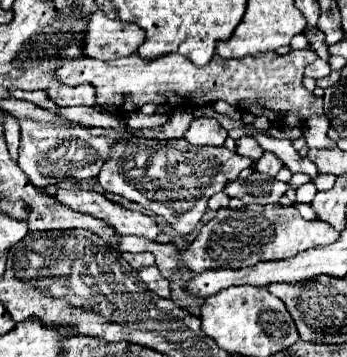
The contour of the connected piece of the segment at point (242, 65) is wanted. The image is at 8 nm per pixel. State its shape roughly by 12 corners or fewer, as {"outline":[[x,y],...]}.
{"outline":[[312,50],[284,56],[138,54],[56,70],[96,110],[228,102],[278,128],[324,116],[302,86]]}

